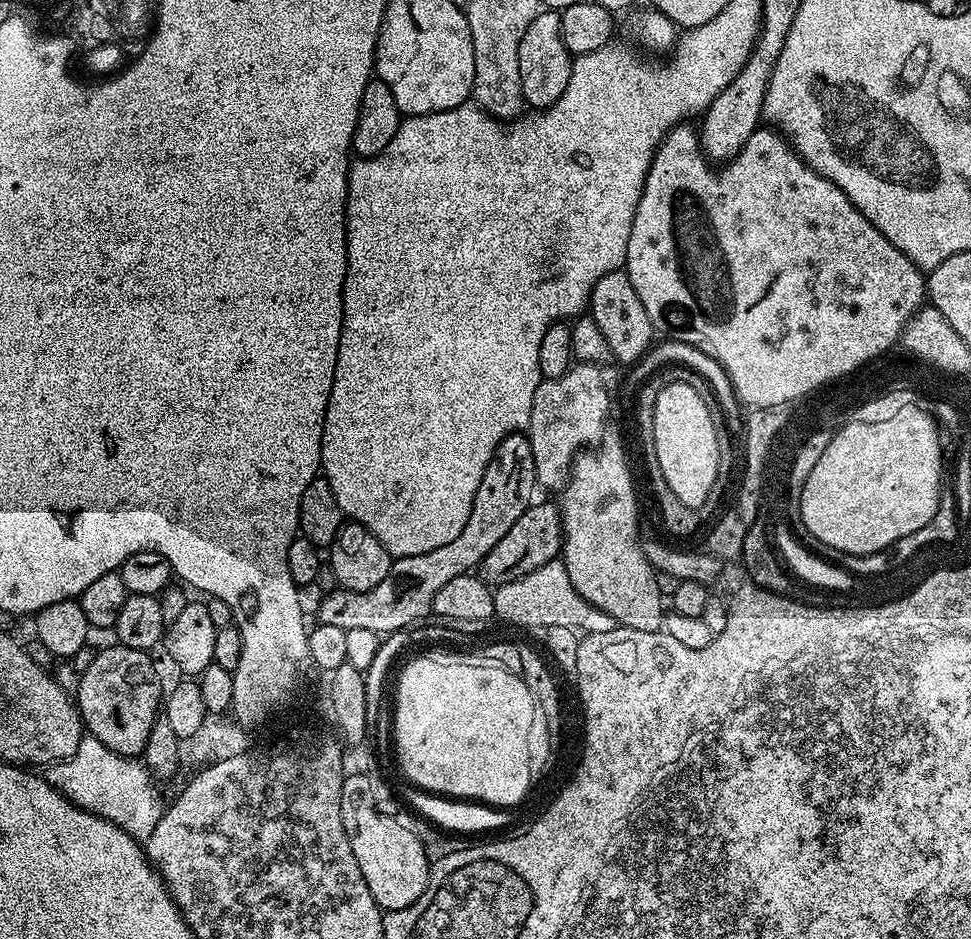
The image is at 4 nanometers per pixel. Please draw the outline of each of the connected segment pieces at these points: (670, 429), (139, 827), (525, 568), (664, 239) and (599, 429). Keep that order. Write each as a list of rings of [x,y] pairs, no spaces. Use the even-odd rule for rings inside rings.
[[[668,384],[661,387],[654,405],[654,448],[662,478],[670,490],[695,510],[706,502],[710,488],[718,475],[719,434],[710,418],[710,412],[690,385]]]
[[[90,734],[80,739],[78,750],[74,750],[71,758],[47,769],[46,779],[72,803],[114,822],[114,826],[126,830],[126,834],[141,842],[148,841],[150,834],[154,834],[154,826],[158,826],[166,807],[165,801],[160,801],[152,772],[139,759],[102,746],[102,742]]]
[[[536,502],[514,522],[505,538],[490,550],[490,554],[480,564],[478,574],[489,585],[503,585],[555,561],[562,549],[563,528],[559,507],[555,503]]]
[[[685,122],[683,124],[677,124],[676,127],[668,131],[667,136],[665,136],[663,142],[660,143],[659,148],[657,148],[656,157],[652,159],[652,165],[646,174],[642,198],[638,202],[636,213],[634,214],[634,226],[630,230],[630,242],[626,246],[624,268],[630,278],[630,282],[634,282],[634,291],[637,292],[638,298],[642,298],[642,306],[646,306],[646,314],[650,314],[650,322],[652,323],[653,329],[660,331],[661,328],[670,339],[676,340],[675,343],[677,345],[689,344],[696,348],[702,346],[702,344],[722,344],[722,358],[724,358],[722,362],[728,364],[728,366],[722,366],[722,370],[726,370],[726,374],[730,378],[732,386],[738,386],[739,390],[739,388],[744,388],[744,380],[750,380],[750,378],[746,378],[746,376],[762,376],[760,380],[768,380],[768,384],[774,384],[774,388],[778,390],[778,394],[766,394],[768,398],[760,398],[760,400],[754,398],[757,403],[787,400],[789,397],[807,392],[808,388],[814,388],[816,384],[820,384],[822,380],[825,380],[825,377],[836,376],[836,373],[844,372],[845,369],[863,369],[864,363],[867,362],[868,364],[882,355],[883,353],[880,351],[880,348],[884,348],[884,345],[888,344],[890,340],[898,338],[897,328],[900,328],[900,324],[903,323],[903,318],[915,316],[919,308],[925,303],[925,273],[917,268],[914,262],[910,262],[910,258],[906,258],[906,254],[902,254],[902,250],[898,250],[898,246],[894,246],[894,242],[890,242],[890,238],[886,238],[886,234],[882,234],[882,230],[878,230],[878,226],[874,226],[874,222],[867,220],[867,218],[857,210],[854,206],[854,202],[850,202],[850,198],[846,198],[846,194],[837,184],[830,183],[826,177],[820,176],[811,166],[805,164],[804,161],[801,160],[800,154],[796,151],[795,147],[793,147],[791,143],[786,142],[785,137],[781,135],[779,131],[773,130],[771,127],[761,126],[757,128],[755,134],[749,138],[742,151],[721,167],[724,168],[721,172],[715,172],[711,167],[715,168],[706,159],[704,153],[700,151],[700,138],[697,129],[693,127],[691,123]]]
[[[576,362],[557,379],[543,379],[534,394],[531,418],[526,429],[531,453],[534,454],[535,476],[539,487],[561,487],[577,454],[595,445],[605,435],[604,423],[608,420],[608,388],[604,385],[601,369],[591,362]]]

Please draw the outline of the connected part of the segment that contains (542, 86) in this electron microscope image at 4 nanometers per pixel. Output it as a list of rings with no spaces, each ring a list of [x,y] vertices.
[[[541,10],[537,12],[534,22],[526,26],[522,42],[518,42],[518,74],[522,78],[522,96],[525,105],[532,110],[549,108],[568,90],[572,61],[574,57],[566,50],[562,42],[562,22],[560,12]]]

